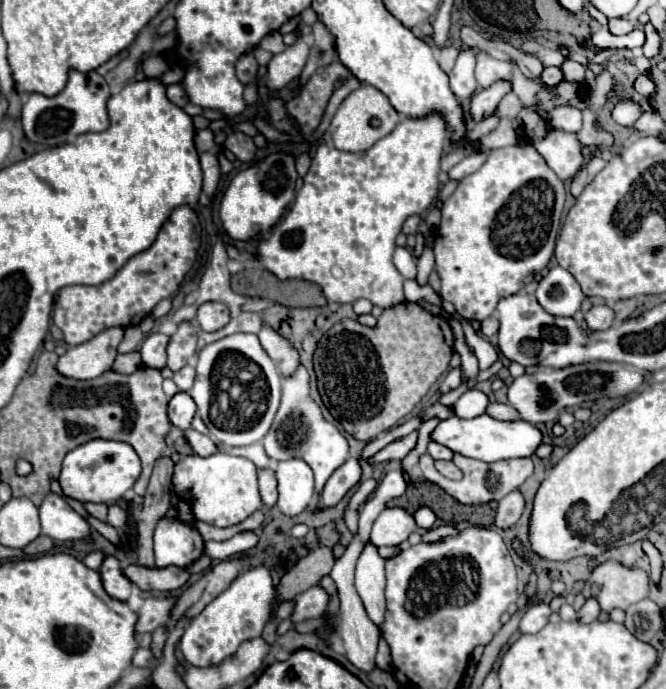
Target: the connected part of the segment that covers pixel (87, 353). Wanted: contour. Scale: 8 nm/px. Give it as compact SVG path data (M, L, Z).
M110 328L94 336L92 340L68 348L64 356L60 356L56 370L74 380L90 380L98 378L106 370L112 368L116 358L116 348L124 338L124 328Z

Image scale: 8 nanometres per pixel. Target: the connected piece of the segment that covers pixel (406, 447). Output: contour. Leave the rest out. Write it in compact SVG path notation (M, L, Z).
M414 430L412 434L388 444L386 448L382 448L378 454L372 456L372 462L386 462L386 460L402 460L414 446L418 440L418 430Z

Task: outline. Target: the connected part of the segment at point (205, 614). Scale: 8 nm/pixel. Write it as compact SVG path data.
M248 568L240 572L240 576L226 588L220 596L216 596L202 612L196 616L186 628L182 642L182 654L186 666L206 668L212 664L222 664L222 660L230 658L244 640L258 638L264 626L270 622L274 612L276 590L272 584L272 576L268 568Z

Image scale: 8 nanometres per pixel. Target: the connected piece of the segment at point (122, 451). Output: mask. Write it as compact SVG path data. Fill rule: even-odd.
M94 438L82 446L76 446L66 454L58 482L64 496L74 498L82 504L86 502L112 504L134 486L138 476L140 476L140 458L130 444Z

